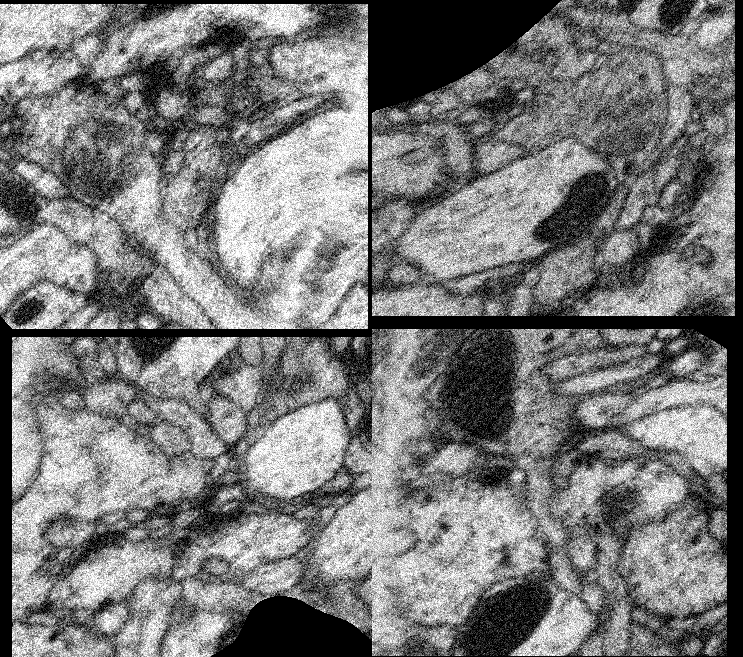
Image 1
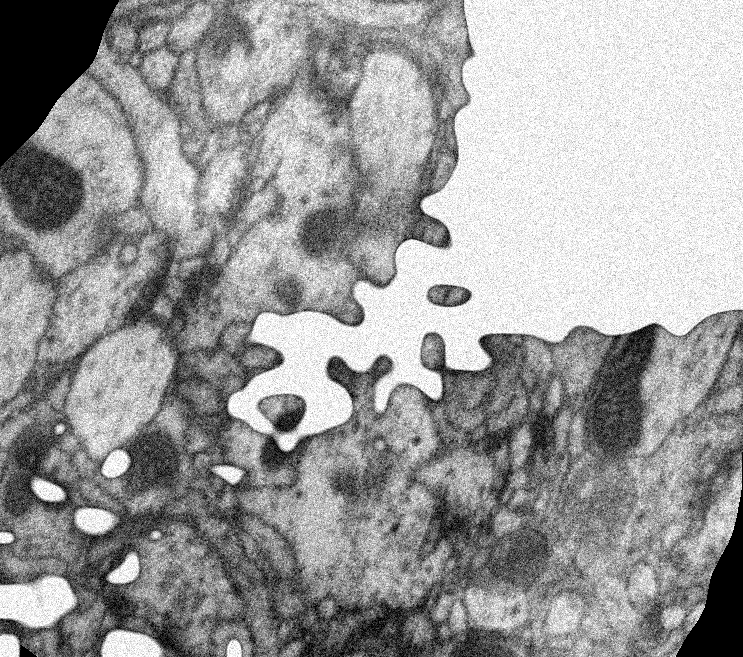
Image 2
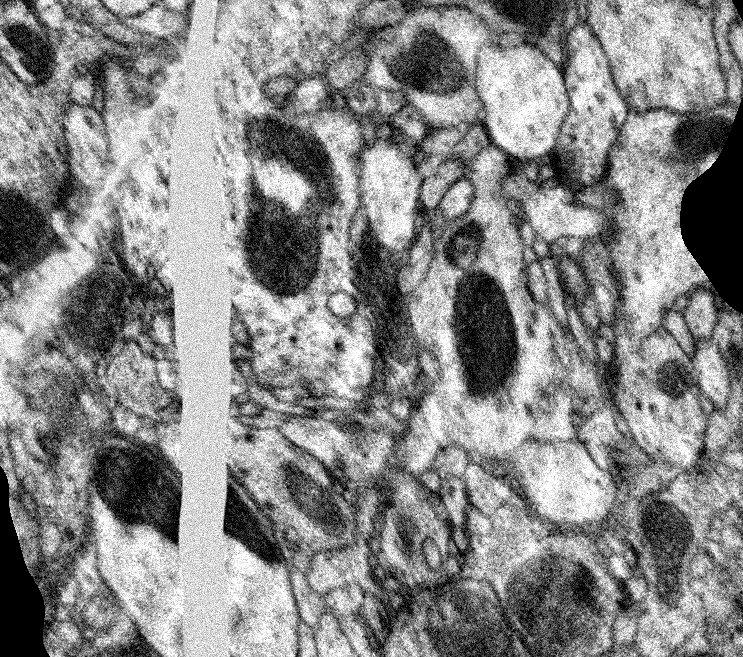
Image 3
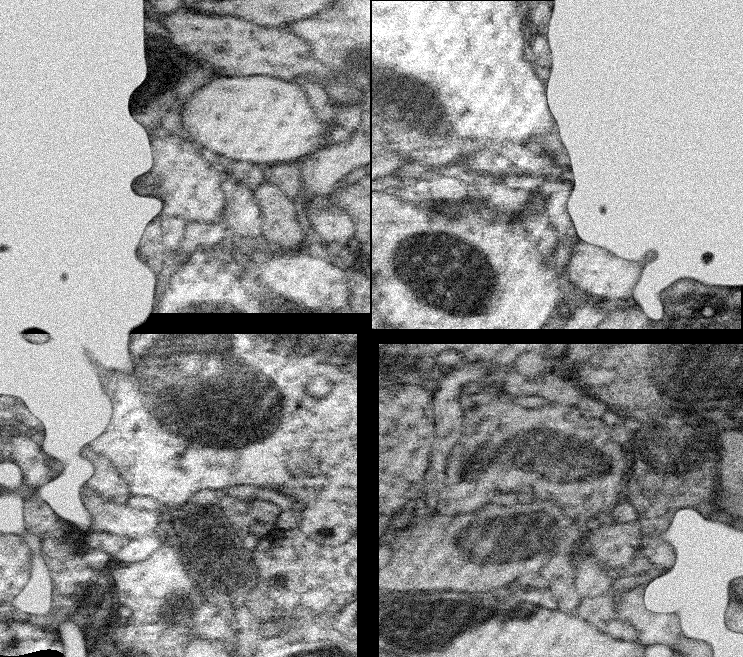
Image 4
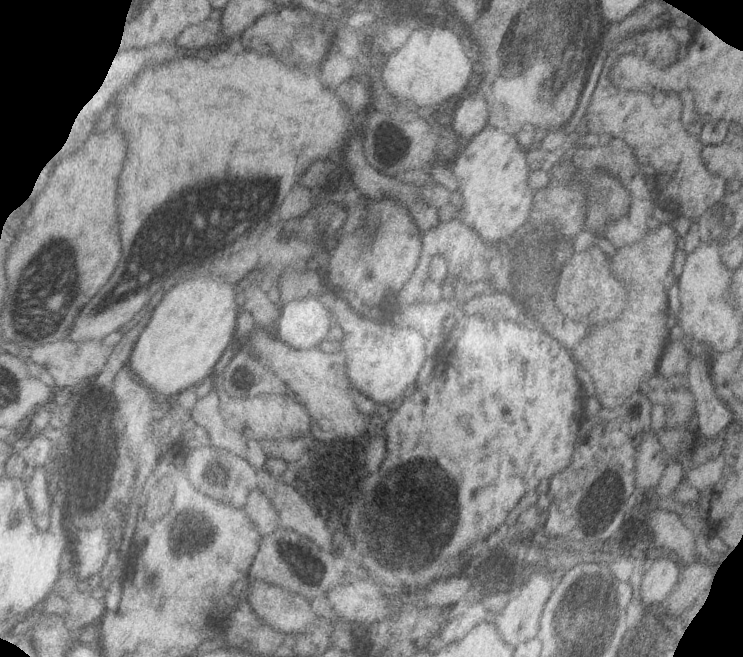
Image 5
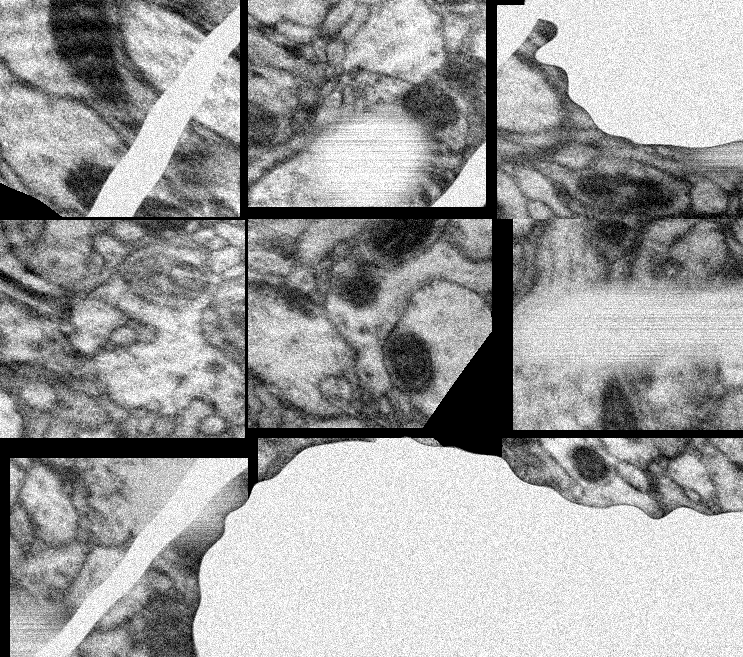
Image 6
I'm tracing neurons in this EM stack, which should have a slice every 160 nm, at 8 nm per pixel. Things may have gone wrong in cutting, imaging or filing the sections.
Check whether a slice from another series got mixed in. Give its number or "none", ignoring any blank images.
none

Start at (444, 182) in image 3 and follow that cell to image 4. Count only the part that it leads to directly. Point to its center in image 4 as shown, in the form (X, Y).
(280, 225)

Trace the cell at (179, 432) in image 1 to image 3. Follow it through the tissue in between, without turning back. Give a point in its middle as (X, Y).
(457, 199)

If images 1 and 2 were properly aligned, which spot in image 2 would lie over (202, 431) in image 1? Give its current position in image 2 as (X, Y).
(212, 369)

